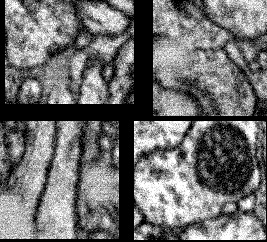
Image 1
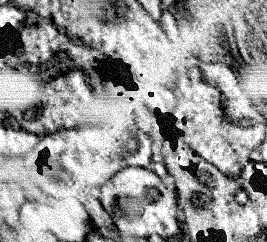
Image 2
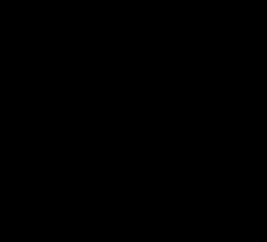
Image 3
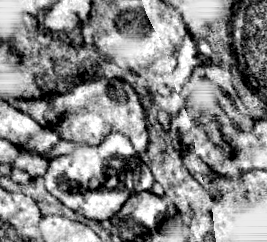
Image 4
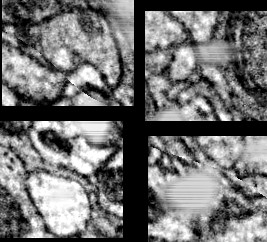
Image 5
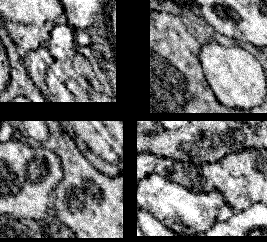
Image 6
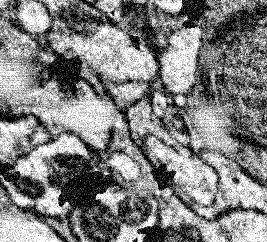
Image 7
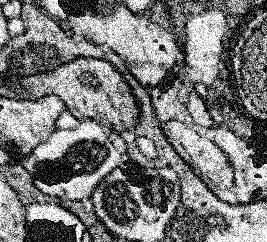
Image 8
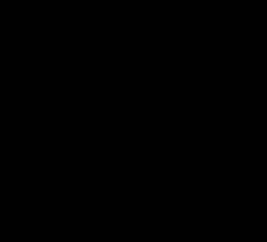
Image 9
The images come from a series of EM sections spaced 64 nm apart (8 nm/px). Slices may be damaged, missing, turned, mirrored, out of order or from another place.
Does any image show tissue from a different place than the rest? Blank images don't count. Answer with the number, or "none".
1

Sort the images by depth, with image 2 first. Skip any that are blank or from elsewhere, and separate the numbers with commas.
2, 4, 5, 6, 7, 8

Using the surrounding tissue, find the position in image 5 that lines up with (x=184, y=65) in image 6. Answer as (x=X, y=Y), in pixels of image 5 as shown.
(x=9, y=194)

